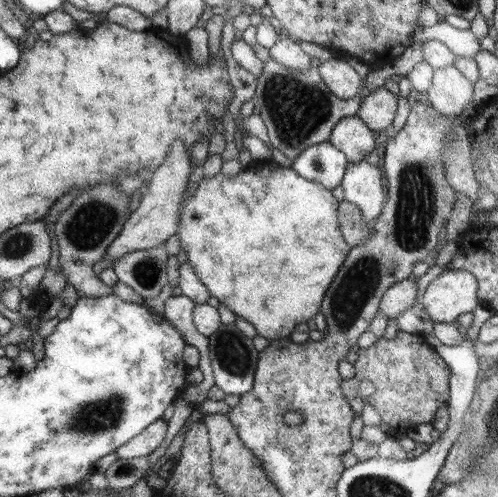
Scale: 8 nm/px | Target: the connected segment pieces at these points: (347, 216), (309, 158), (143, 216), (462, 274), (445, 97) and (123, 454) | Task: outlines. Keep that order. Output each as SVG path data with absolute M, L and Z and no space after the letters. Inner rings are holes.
M346 199L339 202L338 220L344 240L350 248L360 246L373 236L375 220L365 221L358 206L354 205L353 202Z
M324 141L308 146L289 165L300 176L319 182L325 189L336 188L341 184L348 162L345 155L332 145L330 141Z
M182 141L173 142L172 151L166 157L166 161L159 166L153 173L147 186L144 187L140 205L131 213L125 222L121 233L112 241L106 249L103 260L115 261L122 258L125 254L138 249L149 249L162 244L177 234L180 230L180 205L182 196L188 186L188 178L193 171L191 166L190 153L186 153L186 148Z
M449 269L427 286L421 304L434 323L455 323L460 314L473 312L480 304L478 289L471 272Z
M447 66L435 69L432 86L428 90L431 106L443 115L460 115L473 101L474 83L457 68Z
M163 419L156 420L150 424L141 434L134 437L130 442L115 450L119 458L136 458L140 456L150 456L156 448L162 446L166 440L168 423Z

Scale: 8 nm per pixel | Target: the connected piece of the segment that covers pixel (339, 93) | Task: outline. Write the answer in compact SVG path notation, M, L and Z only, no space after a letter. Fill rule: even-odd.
M340 57L328 59L319 66L319 73L336 98L354 98L363 86L363 78Z

